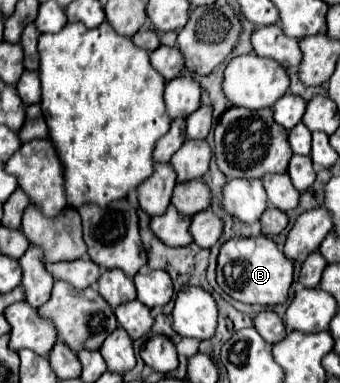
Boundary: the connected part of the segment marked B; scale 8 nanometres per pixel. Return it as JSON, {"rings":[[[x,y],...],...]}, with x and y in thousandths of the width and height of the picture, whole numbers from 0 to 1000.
{"rings":[[[682,621],[653,637],[641,663],[641,700],[635,700],[635,736],[641,747],[688,783],[718,794],[765,794],[765,799],[806,799],[829,794],[847,778],[847,752],[859,742],[865,689],[853,674],[835,674],[835,658],[782,621]]]}

